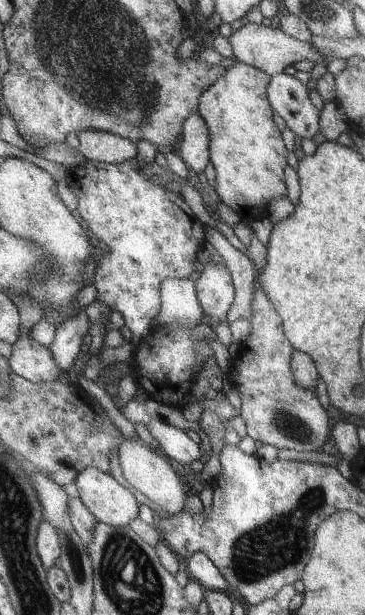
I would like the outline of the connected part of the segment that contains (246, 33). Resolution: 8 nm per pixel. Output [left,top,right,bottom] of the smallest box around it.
[228,21,330,75]

